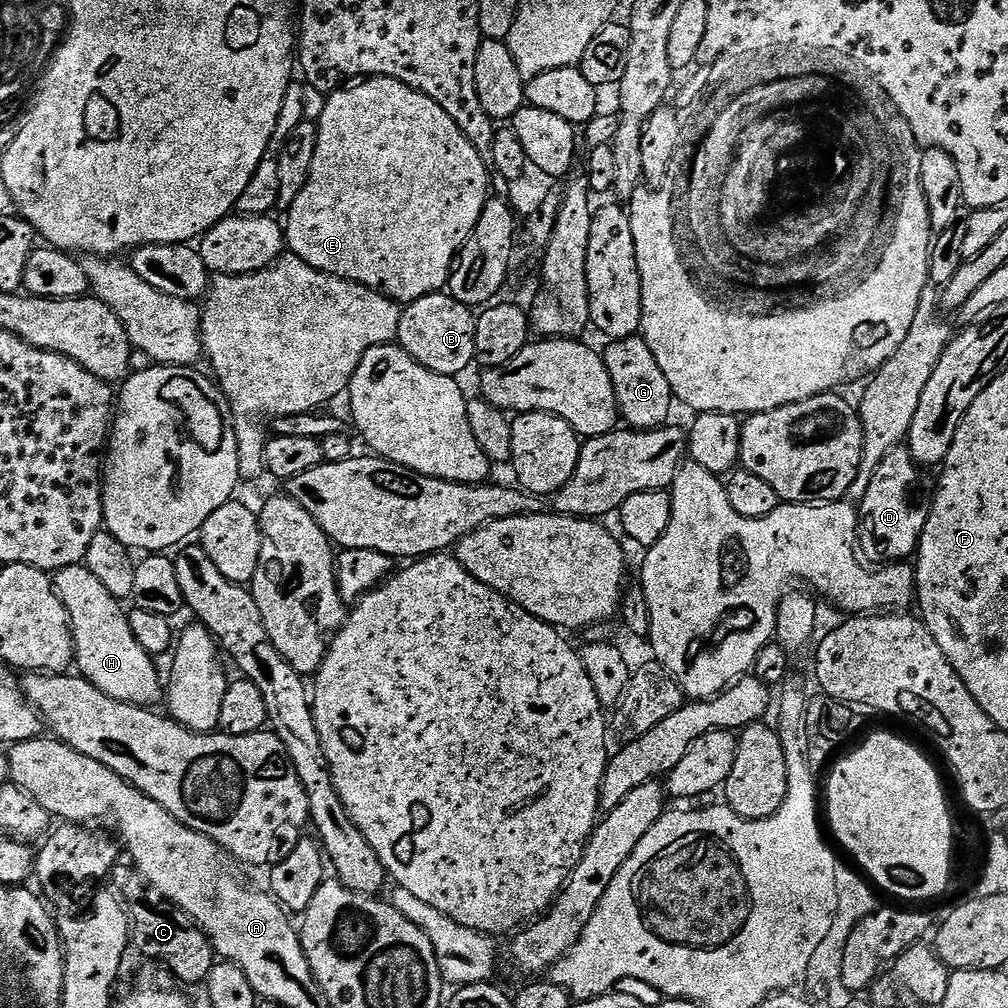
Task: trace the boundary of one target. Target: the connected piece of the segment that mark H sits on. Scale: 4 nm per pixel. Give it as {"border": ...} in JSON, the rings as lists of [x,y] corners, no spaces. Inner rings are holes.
{"border":[[[83,564],[61,568],[55,573],[54,583],[68,611],[68,621],[72,623],[74,664],[79,675],[115,700],[141,706],[155,705],[155,700],[162,696],[162,676],[156,673],[154,657],[138,646],[138,638],[134,638],[130,630],[128,612],[120,609],[123,608],[121,601]]]}

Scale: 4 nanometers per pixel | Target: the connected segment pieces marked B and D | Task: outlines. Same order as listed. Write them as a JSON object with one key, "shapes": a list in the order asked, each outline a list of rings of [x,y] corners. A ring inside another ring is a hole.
{"shapes":[[[[435,292],[403,305],[396,340],[400,347],[406,350],[406,354],[410,354],[410,358],[426,366],[426,370],[434,370],[443,376],[456,378],[461,375],[459,372],[466,371],[470,366],[473,367],[476,359],[476,316],[469,305],[458,302],[450,294]]],[[[901,446],[882,458],[866,494],[858,502],[860,518],[859,551],[876,562],[904,562],[920,547],[920,535],[928,521],[928,508],[916,501],[916,487],[920,484],[921,465]]]]}

